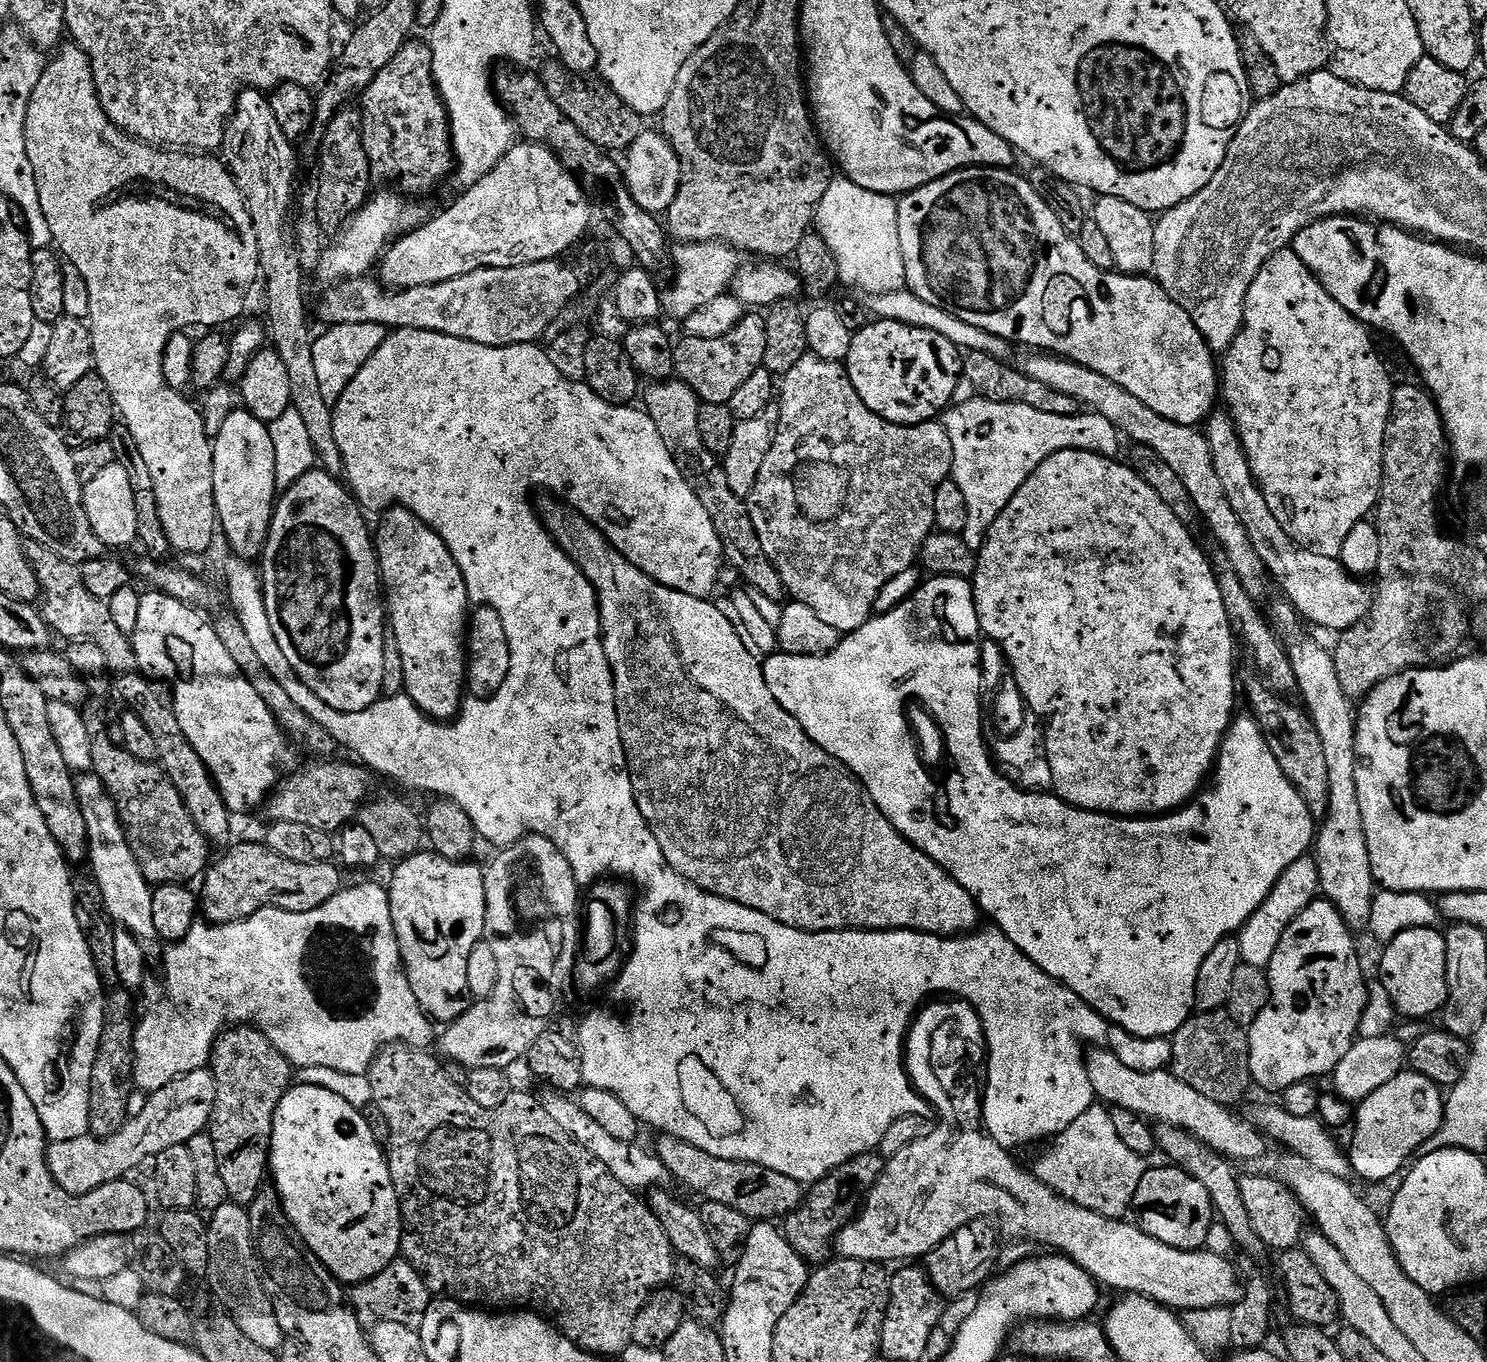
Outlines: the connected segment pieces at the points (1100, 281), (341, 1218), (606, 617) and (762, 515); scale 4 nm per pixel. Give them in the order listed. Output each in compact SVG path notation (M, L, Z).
M964 168L960 172L952 172L948 176L943 176L940 180L930 182L918 190L901 195L898 200L898 242L902 246L902 258L906 266L907 287L922 302L930 302L930 306L938 306L946 310L946 314L954 314L954 318L962 318L962 322L970 322L970 326L978 326L978 330L986 330L998 338L1015 342L1017 345L1025 344L1028 350L1039 350L1044 354L1051 354L1066 360L1073 360L1076 364L1086 366L1122 386L1138 402L1146 402L1154 414L1162 414L1170 422L1178 422L1182 426L1191 428L1203 425L1208 417L1217 411L1216 399L1219 401L1222 396L1222 372L1218 367L1217 357L1212 348L1202 338L1198 326L1182 310L1182 306L1174 303L1166 294L1166 290L1161 284L1157 284L1155 279L1143 276L1125 276L1119 271L1103 272L1082 254L1082 246L1079 239L1071 236L1058 222L1054 210L1042 202L1042 198L1034 190L1031 179L1022 177L1016 170L1006 168Z
M296 1084L288 1089L288 1093L282 1098L278 1110L274 1114L274 1130L272 1131L272 1154L270 1157L270 1176L274 1181L274 1187L280 1193L280 1202L284 1205L284 1212L290 1218L290 1222L302 1234L306 1246L314 1250L314 1254L324 1265L330 1269L333 1276L345 1286L355 1286L364 1280L369 1280L378 1275L386 1266L390 1266L402 1252L402 1221L400 1219L400 1199L394 1190L394 1182L390 1178L388 1169L388 1157L385 1149L376 1141L376 1132L368 1125L365 1113L361 1109L350 1106L346 1098L338 1098L338 1094L330 1094L330 1090L322 1090L318 1086L306 1086Z
M544 499L548 500L538 504L538 515L543 520L544 527L548 529L556 545L580 567L580 573L589 580L596 592L596 601L600 607L600 633L604 639L606 658L610 662L614 678L618 722L624 738L624 752L628 755L628 771L632 774L634 798L658 846L662 846L666 862L675 872L682 874L682 878L694 882L694 886L718 898L750 906L750 910L758 910L786 926L803 932L910 930L935 936L963 936L981 927L982 913L976 899L962 886L958 886L955 878L942 866L938 866L938 862L934 862L925 852L914 847L888 821L886 814L878 810L874 798L870 798L864 785L849 772L846 765L826 754L826 750L822 750L822 746L814 743L806 734L806 730L802 730L796 718L782 710L778 698L774 698L774 694L770 694L770 686L766 686L763 663L756 653L749 650L746 642L742 642L730 618L722 614L719 603L711 599L694 598L694 594L682 594L682 590L662 586L657 580L650 578L650 574L638 570L638 566L630 563L599 530L592 527L592 523L581 512L568 507L559 499Z
M811 354L802 358L802 362L798 362L798 366L794 366L794 370L790 370L782 377L781 386L778 388L778 403L780 406L780 421L778 422L778 430L774 438L774 446L770 446L770 454L766 454L766 462L762 462L762 471L758 473L758 482L754 482L754 490L746 497L748 513L754 522L754 530L758 530L758 538L762 542L762 550L766 550L766 558L770 558L770 562L774 562L774 570L778 570L778 574L784 583L784 591L792 600L802 602L802 606L810 606L810 610L814 610L814 614L818 614L818 618L823 618L827 624L834 626L834 630L838 630L841 634L856 632L862 626L866 626L866 622L871 620L876 612L876 599L882 590L882 586L886 586L886 582L890 582L890 578L898 578L898 574L902 574L907 568L913 567L917 563L918 557L923 553L924 543L932 535L936 523L934 522L934 494L938 494L938 486L942 486L944 480L949 479L952 474L952 447L950 446L950 434L944 429L943 423L929 422L927 424L895 424L889 420L884 420L878 414L874 414L870 410L870 406L866 406L866 402L862 402L862 398L858 398L858 390L854 390L854 386L848 377L847 367L838 360L823 360Z

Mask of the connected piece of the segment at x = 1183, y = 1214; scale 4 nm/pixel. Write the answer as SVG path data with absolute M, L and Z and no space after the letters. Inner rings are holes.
M1175 1166L1167 1167L1149 1167L1142 1182L1138 1182L1134 1208L1140 1211L1140 1228L1150 1234L1150 1238L1158 1238L1158 1242L1166 1242L1171 1248L1187 1252L1203 1249L1214 1223L1212 1198L1198 1178Z

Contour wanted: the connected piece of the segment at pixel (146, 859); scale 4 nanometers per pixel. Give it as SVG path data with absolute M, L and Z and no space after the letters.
M95 698L83 705L86 731L90 734L92 751L92 772L106 786L120 820L124 824L124 833L138 858L138 866L149 884L187 885L195 878L203 877L209 867L208 837L200 832L186 808L182 794L170 782L159 763L134 758L108 733L108 720L104 717L104 704Z

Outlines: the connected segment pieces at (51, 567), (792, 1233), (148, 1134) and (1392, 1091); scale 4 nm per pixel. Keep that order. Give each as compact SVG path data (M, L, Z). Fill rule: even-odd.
M29 541L25 552L39 580L40 596L42 601L44 600L44 604L42 603L44 619L53 633L57 637L66 638L65 641L68 642L81 639L93 641L98 650L105 655L108 672L113 675L134 672L137 669L136 655L131 639L114 623L107 601L98 599L85 586L83 569L54 554L40 543Z
M879 1151L850 1158L850 1162L838 1166L811 1185L804 1203L795 1212L783 1217L782 1231L785 1238L809 1265L819 1266L833 1255L837 1236L847 1224L856 1219L862 1204L861 1198L867 1197L872 1191L872 1187L884 1172L885 1163L885 1157L881 1156Z
M199 1068L180 1076L162 1086L162 1090L151 1093L142 1114L128 1119L118 1134L110 1134L110 1138L101 1140L89 1134L49 1143L50 1174L60 1186L75 1196L131 1177L145 1157L162 1154L162 1150L170 1150L170 1146L188 1144L190 1138L201 1135L208 1127L215 1101L216 1079L208 1068Z
M1411 1070L1402 1071L1390 1078L1386 1086L1378 1086L1374 1094L1359 1101L1354 1112L1356 1133L1352 1136L1350 1151L1351 1171L1357 1172L1364 1180L1388 1180L1396 1175L1399 1177L1409 1161L1442 1126L1445 1103L1446 1096L1441 1085L1435 1084L1429 1076Z

